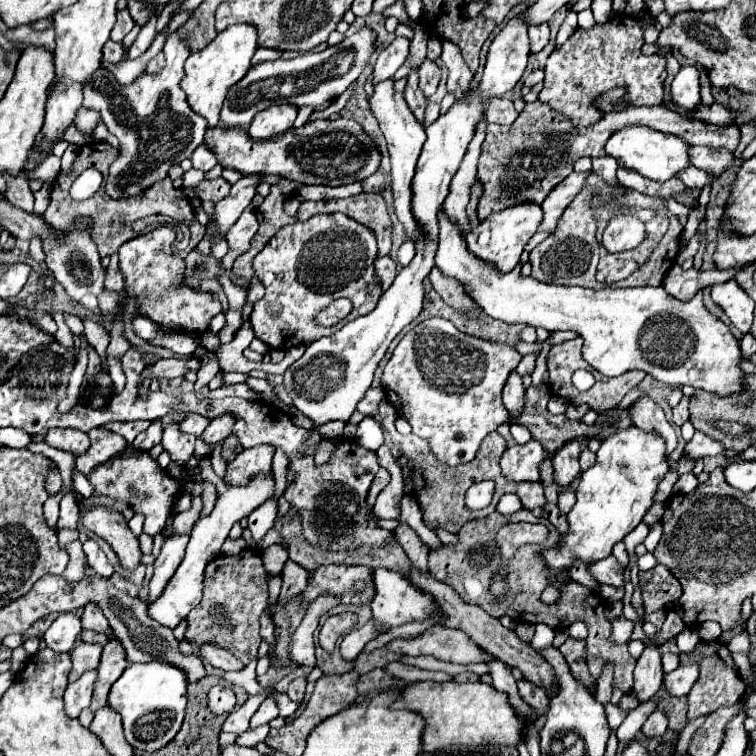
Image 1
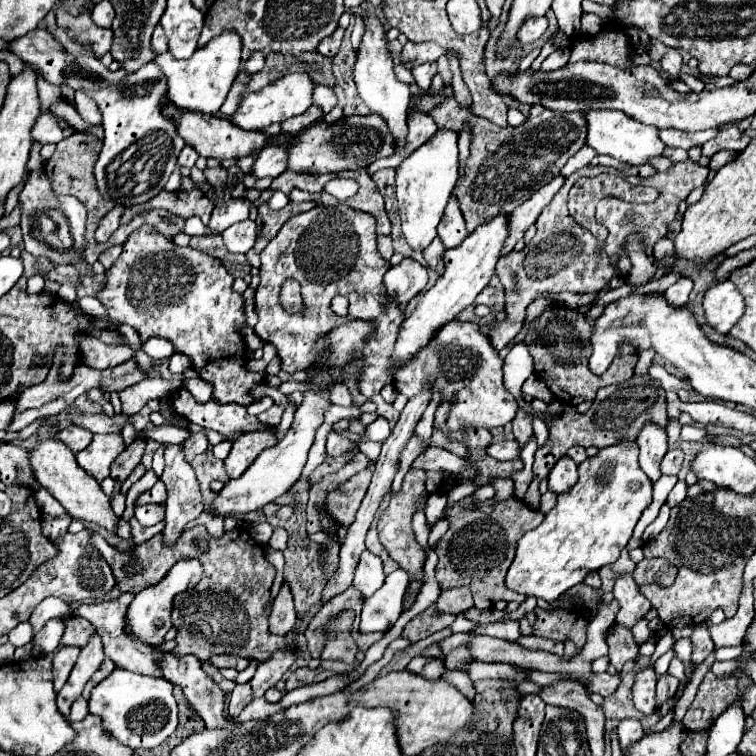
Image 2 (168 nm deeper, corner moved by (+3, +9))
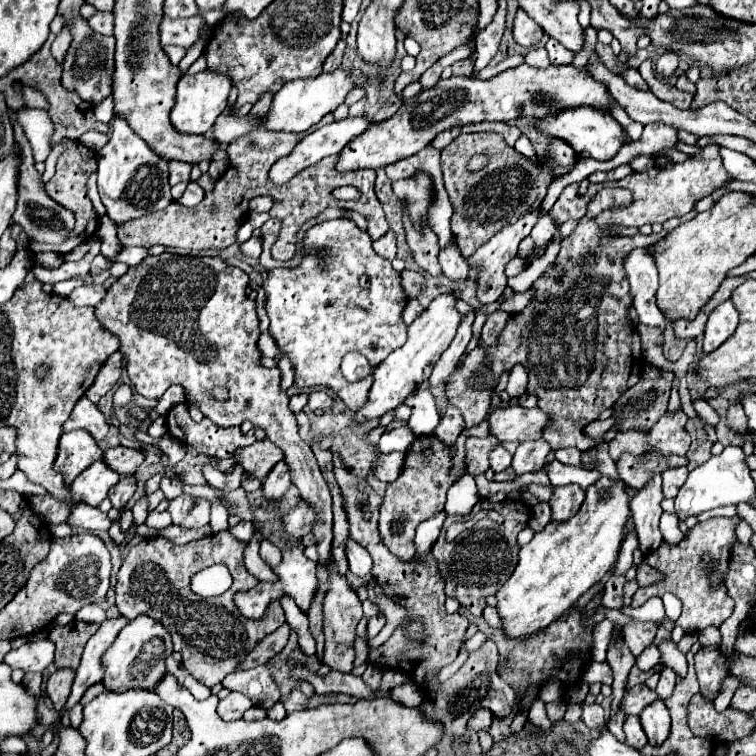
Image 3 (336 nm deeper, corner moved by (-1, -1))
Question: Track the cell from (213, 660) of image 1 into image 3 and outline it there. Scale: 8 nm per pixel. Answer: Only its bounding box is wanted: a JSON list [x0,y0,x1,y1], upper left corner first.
[221,666,279,710]

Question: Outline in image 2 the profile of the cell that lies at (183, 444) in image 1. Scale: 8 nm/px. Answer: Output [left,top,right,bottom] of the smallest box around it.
[161,444,205,546]

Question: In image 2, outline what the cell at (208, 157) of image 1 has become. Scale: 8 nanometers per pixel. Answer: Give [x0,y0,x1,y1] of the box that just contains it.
[177,146,199,168]

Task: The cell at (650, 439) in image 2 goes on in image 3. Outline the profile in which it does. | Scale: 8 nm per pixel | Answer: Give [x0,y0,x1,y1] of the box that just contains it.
[629,474,663,556]

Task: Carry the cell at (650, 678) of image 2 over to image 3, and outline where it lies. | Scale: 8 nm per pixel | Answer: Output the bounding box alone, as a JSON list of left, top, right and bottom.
[641,700,671,746]

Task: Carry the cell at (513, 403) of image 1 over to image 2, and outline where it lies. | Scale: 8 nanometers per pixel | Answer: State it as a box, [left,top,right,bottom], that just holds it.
[513,408,533,446]

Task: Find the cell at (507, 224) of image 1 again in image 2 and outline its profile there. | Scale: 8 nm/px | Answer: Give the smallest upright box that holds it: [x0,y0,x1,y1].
[393,214,509,368]

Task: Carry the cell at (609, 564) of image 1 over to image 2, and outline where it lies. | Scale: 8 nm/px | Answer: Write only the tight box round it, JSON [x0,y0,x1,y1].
[613,574,651,628]

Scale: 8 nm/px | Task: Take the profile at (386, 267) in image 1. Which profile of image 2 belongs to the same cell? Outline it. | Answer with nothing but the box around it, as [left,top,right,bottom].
[377,236,393,260]

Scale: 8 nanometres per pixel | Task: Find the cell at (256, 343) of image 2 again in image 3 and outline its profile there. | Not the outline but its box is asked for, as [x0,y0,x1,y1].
[259,332,281,358]

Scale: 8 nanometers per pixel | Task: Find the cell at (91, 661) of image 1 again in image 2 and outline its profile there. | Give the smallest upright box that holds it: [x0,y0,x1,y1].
[53,646,81,692]

